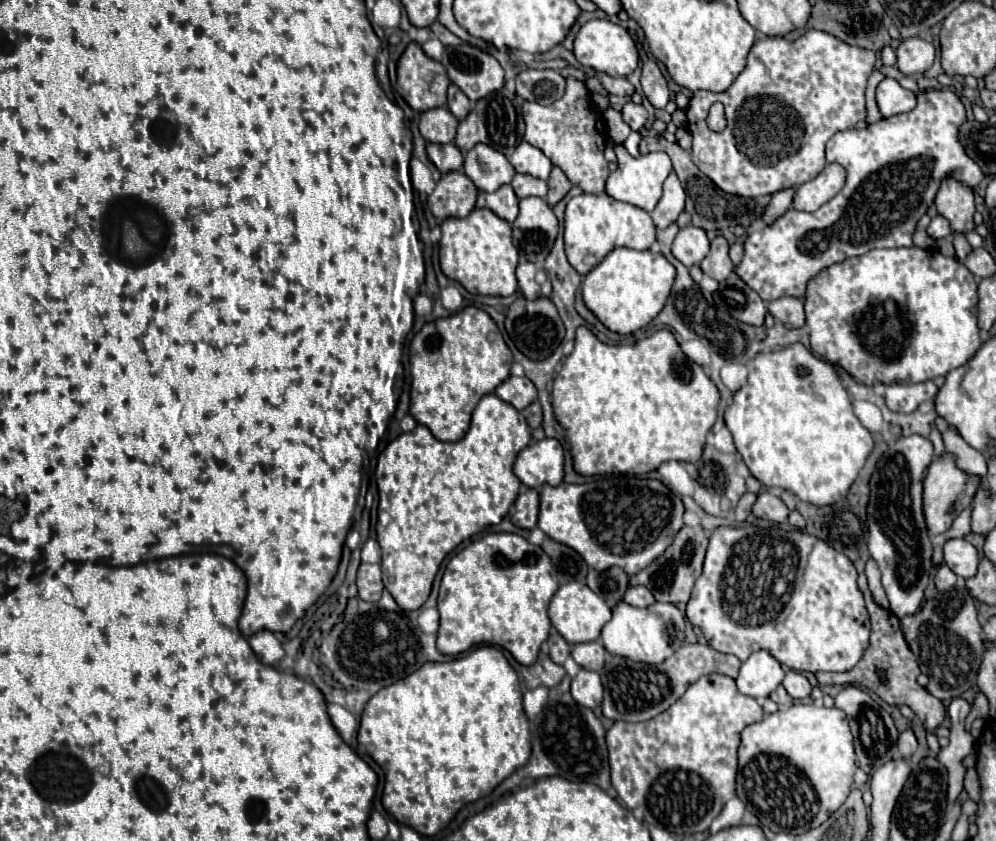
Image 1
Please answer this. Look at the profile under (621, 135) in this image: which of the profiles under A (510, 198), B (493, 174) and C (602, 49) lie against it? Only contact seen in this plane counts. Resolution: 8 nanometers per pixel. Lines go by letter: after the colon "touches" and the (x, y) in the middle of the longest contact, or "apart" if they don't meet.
A: apart
B: apart
C: apart

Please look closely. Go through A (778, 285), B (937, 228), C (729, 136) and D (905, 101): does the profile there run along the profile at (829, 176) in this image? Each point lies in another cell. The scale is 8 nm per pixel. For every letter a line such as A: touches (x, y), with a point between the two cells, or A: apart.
A: touches (833, 196)
B: apart
C: touches (812, 177)
D: apart

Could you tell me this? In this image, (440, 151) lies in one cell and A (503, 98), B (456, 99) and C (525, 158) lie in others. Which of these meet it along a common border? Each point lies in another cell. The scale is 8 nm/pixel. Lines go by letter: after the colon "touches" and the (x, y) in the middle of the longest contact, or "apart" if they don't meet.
A: touches (458, 148)
B: apart
C: apart

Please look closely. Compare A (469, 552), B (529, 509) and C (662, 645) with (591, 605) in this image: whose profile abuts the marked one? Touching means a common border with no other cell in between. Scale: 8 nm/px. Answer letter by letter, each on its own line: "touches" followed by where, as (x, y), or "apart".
A: touches (548, 606)
B: apart
C: touches (606, 623)

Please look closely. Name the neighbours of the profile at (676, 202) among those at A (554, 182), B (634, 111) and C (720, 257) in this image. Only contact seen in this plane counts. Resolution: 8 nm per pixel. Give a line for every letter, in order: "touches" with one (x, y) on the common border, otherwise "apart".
A: apart
B: apart
C: apart

